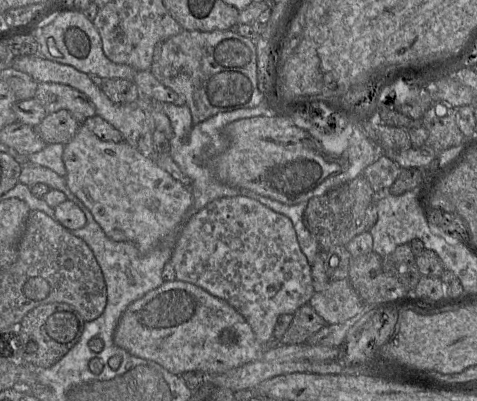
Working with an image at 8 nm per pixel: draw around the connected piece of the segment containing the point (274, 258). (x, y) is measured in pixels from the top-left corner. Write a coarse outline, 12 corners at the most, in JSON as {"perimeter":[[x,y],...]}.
{"perimeter":[[242,195],[186,219],[176,280],[263,346],[315,293],[291,220]]}

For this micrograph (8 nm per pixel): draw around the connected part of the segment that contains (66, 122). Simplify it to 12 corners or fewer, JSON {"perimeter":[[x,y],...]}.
{"perimeter":[[65,109],[36,129],[46,144],[67,144],[80,122]]}

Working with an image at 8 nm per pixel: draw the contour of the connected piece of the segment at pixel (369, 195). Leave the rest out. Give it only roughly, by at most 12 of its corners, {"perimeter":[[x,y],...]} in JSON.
{"perimeter":[[363,173],[311,198],[303,221],[322,252],[367,231]]}

